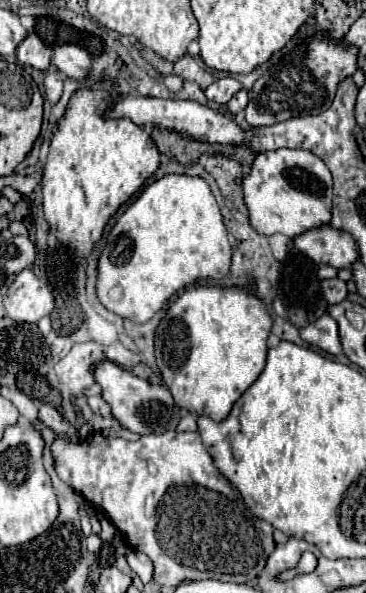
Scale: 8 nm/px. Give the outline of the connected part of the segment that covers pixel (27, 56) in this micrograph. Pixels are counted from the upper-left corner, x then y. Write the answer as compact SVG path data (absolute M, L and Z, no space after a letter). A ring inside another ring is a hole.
M30 34L20 44L20 48L16 52L16 58L22 64L28 64L28 66L44 72L52 64L52 48L48 48L36 34Z

